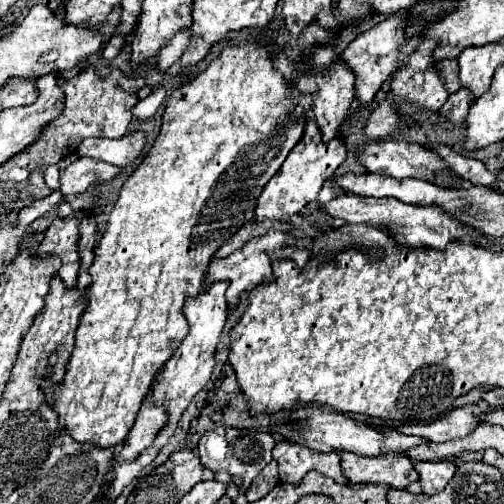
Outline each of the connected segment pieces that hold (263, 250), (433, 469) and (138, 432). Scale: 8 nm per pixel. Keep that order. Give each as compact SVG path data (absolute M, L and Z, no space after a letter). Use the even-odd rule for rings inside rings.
M268 230L264 236L248 240L248 244L244 244L240 250L236 250L228 258L214 258L208 266L208 270L206 270L206 278L204 278L202 288L206 290L214 282L220 282L220 280L230 282L230 286L228 286L228 310L236 310L242 292L250 292L258 284L269 284L275 280L272 266L268 264L274 258L290 258L302 268L310 258L310 250L304 248L304 246L290 246L288 244L288 234L284 234L280 230Z
M418 462L414 464L414 468L420 474L420 478L406 488L408 492L414 492L414 494L422 494L422 492L436 494L444 490L448 480L456 472L454 462Z
M148 392L146 400L138 412L138 418L128 434L128 442L120 450L120 460L130 462L130 460L138 458L138 454L154 442L154 438L160 432L160 428L164 426L164 422L166 422L164 408L152 406L152 392Z

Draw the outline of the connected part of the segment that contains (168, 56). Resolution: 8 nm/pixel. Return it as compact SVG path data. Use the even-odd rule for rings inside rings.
M178 32L172 38L172 44L166 44L160 50L160 70L162 70L162 74L182 56L184 46L188 46L188 40L190 40L190 32Z

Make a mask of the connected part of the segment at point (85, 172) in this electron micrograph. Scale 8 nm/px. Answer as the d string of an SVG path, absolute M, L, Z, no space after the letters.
M78 158L60 172L60 192L64 194L64 198L72 194L82 194L94 184L112 180L118 170L120 168L114 164L100 164L92 158Z

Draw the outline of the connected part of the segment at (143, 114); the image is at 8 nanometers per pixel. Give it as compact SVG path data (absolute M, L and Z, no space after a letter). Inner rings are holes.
M160 84L160 86L154 90L154 94L150 94L146 100L140 100L140 102L138 102L138 106L132 110L134 118L146 120L146 118L154 116L154 112L158 110L158 106L160 106L162 100L164 100L164 90L162 90L162 84Z

